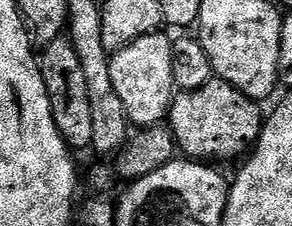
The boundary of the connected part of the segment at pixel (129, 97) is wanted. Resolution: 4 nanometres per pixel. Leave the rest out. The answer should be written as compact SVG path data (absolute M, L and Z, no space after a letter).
M157 31L147 33L145 37L139 37L134 43L124 45L121 49L117 49L111 54L108 63L110 67L110 83L114 85L114 91L118 93L118 99L122 101L122 107L133 126L158 125L168 116L168 109L172 105L174 96L174 75L170 71L172 42L173 38L171 36L167 37L164 31Z

